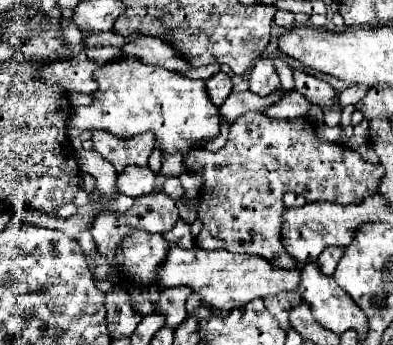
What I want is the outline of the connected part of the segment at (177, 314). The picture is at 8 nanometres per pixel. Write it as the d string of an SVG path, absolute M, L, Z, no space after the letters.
M171 287L171 289L161 289L159 291L159 301L155 303L155 313L165 317L165 327L175 329L185 317L185 299L189 297L191 289L183 287Z

